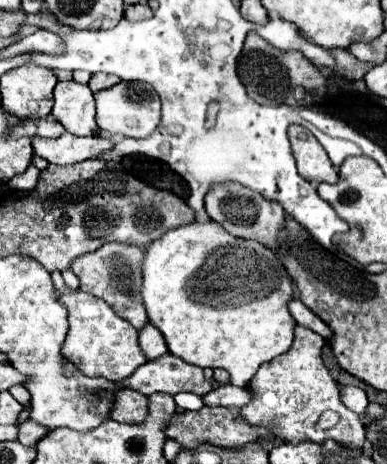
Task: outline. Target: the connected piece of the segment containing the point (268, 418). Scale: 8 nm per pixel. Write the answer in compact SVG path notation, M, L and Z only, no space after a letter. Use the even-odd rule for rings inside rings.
M297 326L293 346L277 356L275 360L263 364L249 382L251 402L239 408L239 418L251 426L261 426L267 430L263 440L299 444L305 440L323 444L325 440L335 440L347 448L365 448L365 426L361 416L355 416L339 400L339 384L331 378L327 366L323 364L321 350L325 340L309 328ZM333 410L339 414L339 422L333 428L319 428L319 418L323 412Z

